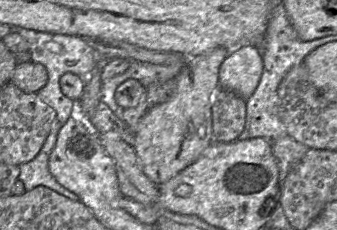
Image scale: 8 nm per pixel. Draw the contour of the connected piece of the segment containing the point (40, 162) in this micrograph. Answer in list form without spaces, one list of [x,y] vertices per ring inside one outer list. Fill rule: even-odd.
[[[56,119],[38,155],[33,160],[19,166],[19,179],[23,182],[26,192],[43,186],[74,202],[82,202],[78,195],[59,184],[49,171],[49,157],[55,147],[57,135],[61,128],[62,124]]]

